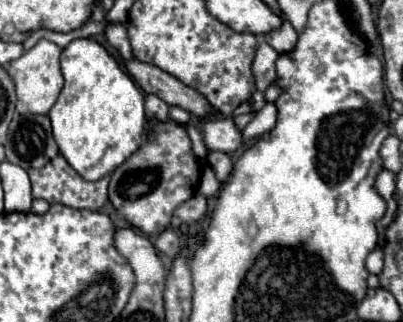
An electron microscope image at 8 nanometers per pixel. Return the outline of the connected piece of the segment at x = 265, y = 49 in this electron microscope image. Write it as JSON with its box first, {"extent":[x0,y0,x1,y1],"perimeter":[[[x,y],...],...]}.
{"extent":[253,42,279,90],"perimeter":[[[261,42],[253,60],[253,74],[255,74],[255,86],[257,90],[265,90],[269,84],[275,82],[275,60],[279,54],[267,46],[267,42]]]}

